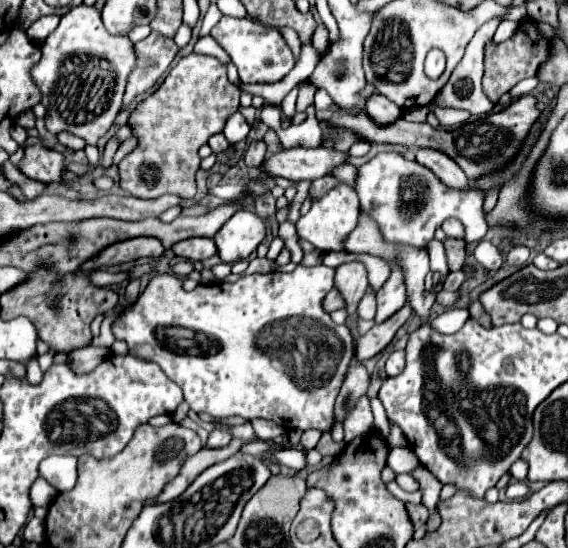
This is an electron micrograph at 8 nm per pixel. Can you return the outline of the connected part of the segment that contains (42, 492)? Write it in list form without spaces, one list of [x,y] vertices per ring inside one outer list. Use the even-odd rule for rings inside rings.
[[[36,478],[36,482],[30,488],[30,500],[34,506],[50,506],[56,498],[58,490],[54,486],[48,486],[44,478]]]

